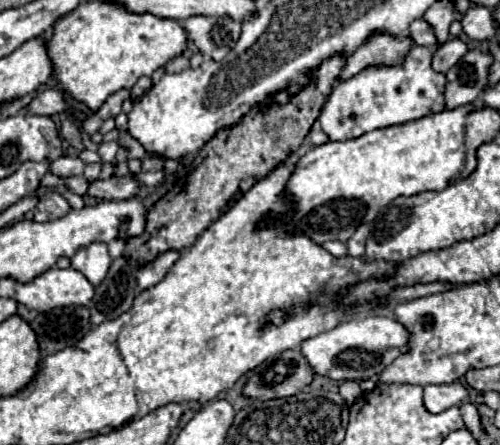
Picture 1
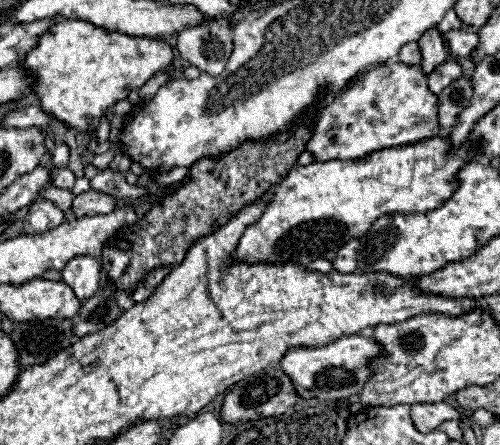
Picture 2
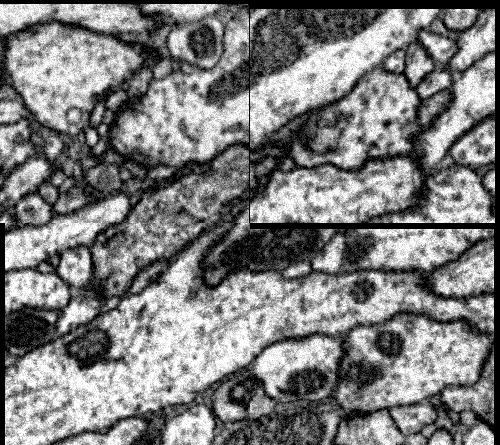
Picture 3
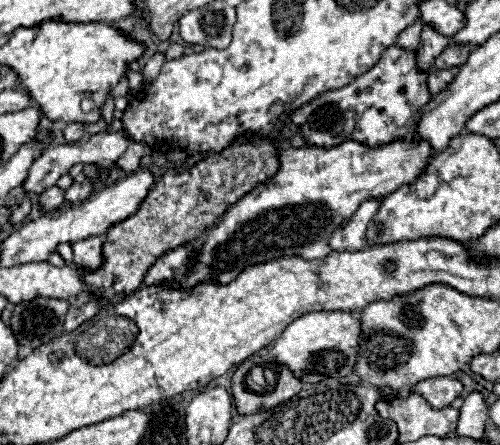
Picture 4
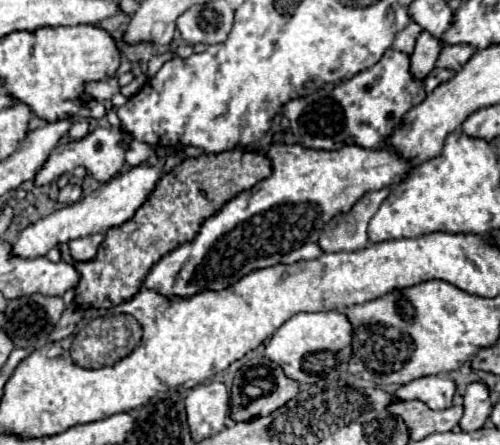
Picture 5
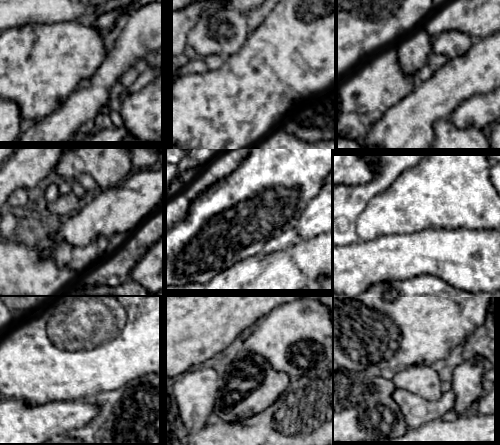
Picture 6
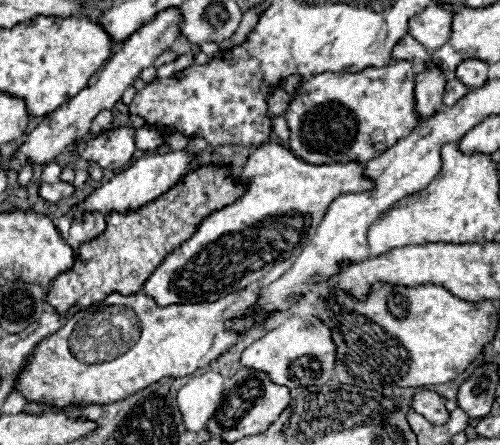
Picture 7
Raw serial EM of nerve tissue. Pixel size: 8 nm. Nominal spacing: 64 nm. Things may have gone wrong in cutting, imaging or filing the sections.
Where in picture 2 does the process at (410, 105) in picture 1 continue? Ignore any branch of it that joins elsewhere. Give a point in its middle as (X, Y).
(390, 106)

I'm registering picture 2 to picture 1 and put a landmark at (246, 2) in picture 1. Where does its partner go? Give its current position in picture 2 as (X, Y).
(241, 20)

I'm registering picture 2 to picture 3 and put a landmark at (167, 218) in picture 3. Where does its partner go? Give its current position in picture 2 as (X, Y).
(177, 220)

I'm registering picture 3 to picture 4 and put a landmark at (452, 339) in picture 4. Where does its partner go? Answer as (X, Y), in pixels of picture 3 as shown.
(424, 364)

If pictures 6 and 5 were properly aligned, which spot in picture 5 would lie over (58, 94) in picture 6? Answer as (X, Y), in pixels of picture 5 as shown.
(59, 96)

